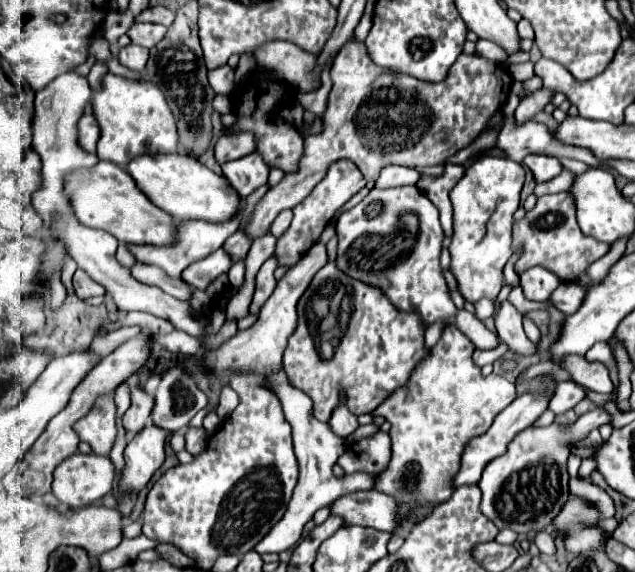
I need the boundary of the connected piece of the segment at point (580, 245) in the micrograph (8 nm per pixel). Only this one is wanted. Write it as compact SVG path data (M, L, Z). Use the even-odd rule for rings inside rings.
M568 191L556 193L556 195L542 195L538 197L536 207L528 211L522 221L514 223L512 247L518 247L518 245L524 247L524 253L516 263L518 273L526 271L528 267L542 265L552 273L556 273L564 283L568 283L570 279L576 279L592 261L600 259L610 249L606 243L590 239L588 235L584 237L584 233L576 223L574 209L576 209L576 203L572 203L572 195L568 195ZM596 253L598 257L592 257Z

